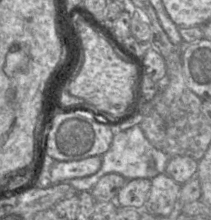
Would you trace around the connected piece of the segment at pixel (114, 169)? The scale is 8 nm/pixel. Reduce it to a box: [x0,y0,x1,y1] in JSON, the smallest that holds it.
[68,125,169,191]

